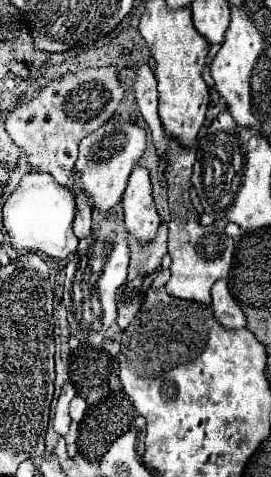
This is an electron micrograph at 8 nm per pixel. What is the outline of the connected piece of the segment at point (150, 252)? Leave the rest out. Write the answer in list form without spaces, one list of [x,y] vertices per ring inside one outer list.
[[[160,224],[158,234],[152,242],[140,244],[132,236],[128,236],[128,248],[130,248],[128,280],[136,276],[148,276],[160,268],[162,258],[166,254],[166,236],[168,236],[168,224]]]

